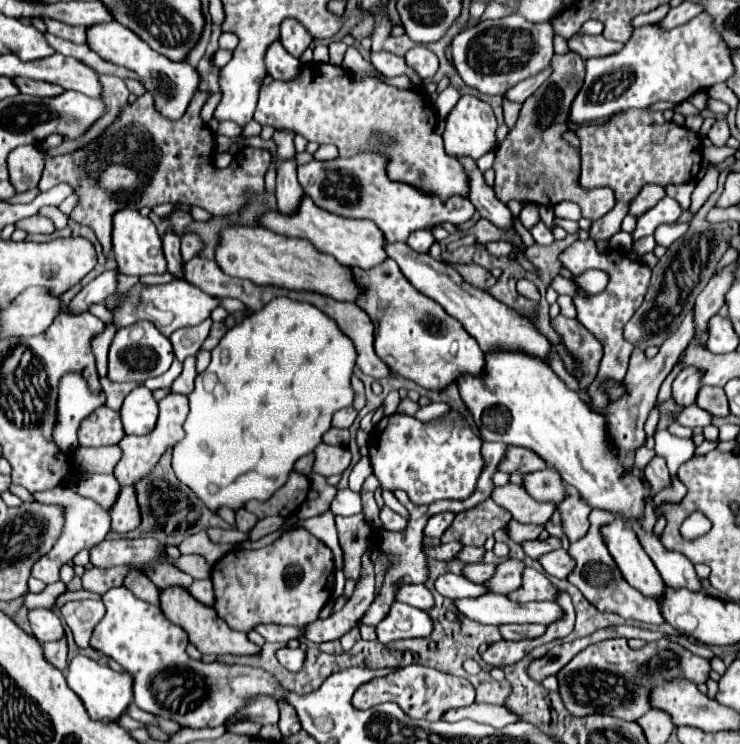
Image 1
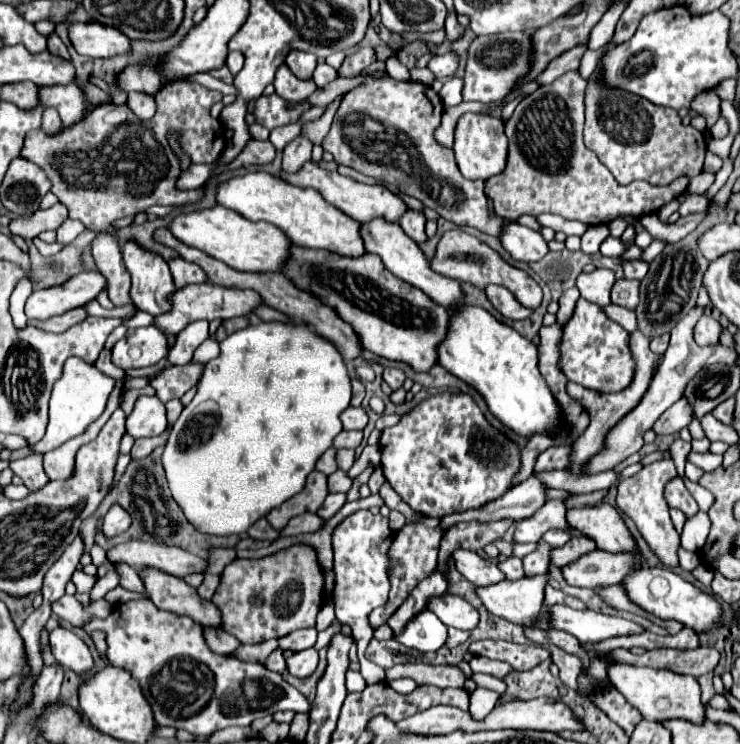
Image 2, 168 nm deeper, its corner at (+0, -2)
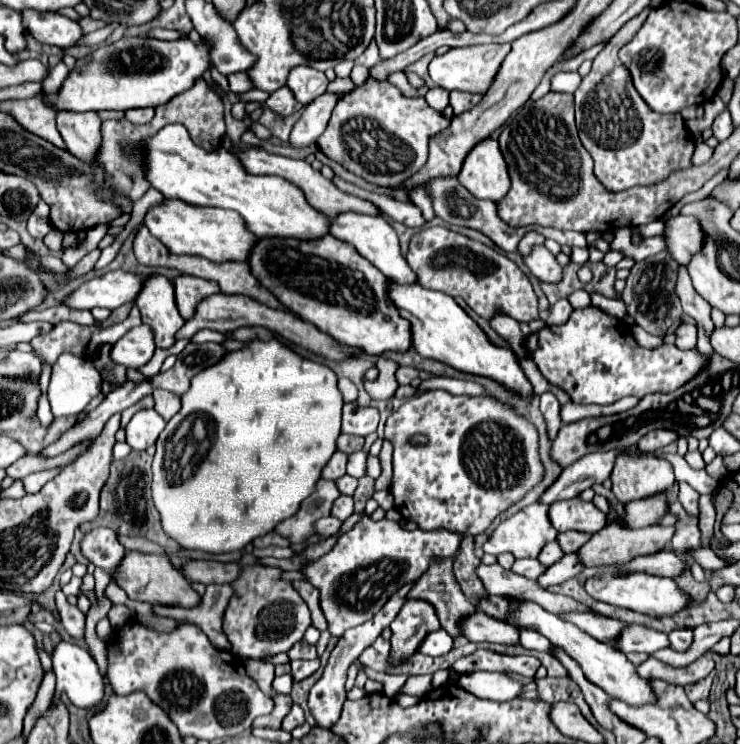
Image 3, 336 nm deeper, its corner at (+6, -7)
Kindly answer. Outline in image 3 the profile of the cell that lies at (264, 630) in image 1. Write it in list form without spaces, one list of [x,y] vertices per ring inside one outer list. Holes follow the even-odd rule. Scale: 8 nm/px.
[[[298,642],[298,646],[292,646],[288,656],[290,656],[290,660],[294,660],[294,658],[308,658],[308,660],[312,660],[312,658],[316,658],[316,646]]]

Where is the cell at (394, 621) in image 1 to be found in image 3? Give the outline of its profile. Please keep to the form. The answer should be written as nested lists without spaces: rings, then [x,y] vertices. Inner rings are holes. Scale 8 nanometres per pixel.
[[[440,628],[440,630],[426,636],[426,640],[420,644],[418,652],[426,654],[426,656],[444,656],[452,650],[452,646],[454,646],[452,636],[446,634],[446,630]]]

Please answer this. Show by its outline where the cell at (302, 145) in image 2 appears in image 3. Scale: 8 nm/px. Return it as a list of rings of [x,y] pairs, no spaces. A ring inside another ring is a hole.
[[[324,92],[314,102],[310,102],[304,108],[298,122],[294,124],[294,130],[290,134],[290,144],[294,148],[304,148],[304,146],[310,146],[312,142],[316,142],[318,136],[324,132],[324,128],[330,120],[330,114],[332,114],[334,106],[338,104],[338,100],[340,100],[338,94]]]

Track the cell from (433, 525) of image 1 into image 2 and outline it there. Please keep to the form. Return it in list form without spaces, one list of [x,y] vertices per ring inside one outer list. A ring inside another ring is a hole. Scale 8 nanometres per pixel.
[[[426,517],[418,523],[410,523],[410,525],[404,525],[392,545],[390,545],[390,551],[388,551],[388,559],[392,561],[392,569],[388,569],[388,579],[390,579],[390,597],[386,601],[386,605],[374,609],[370,613],[370,625],[372,627],[378,627],[378,625],[384,625],[386,619],[400,607],[400,603],[408,597],[408,593],[414,589],[414,585],[428,577],[430,571],[438,565],[438,549],[440,549],[440,537],[444,537],[444,529],[440,529],[440,519],[432,519],[432,517]]]

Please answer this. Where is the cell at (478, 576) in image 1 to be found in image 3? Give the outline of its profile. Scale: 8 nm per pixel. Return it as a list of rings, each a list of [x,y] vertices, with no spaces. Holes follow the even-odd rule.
[[[522,558],[522,560],[516,560],[516,562],[514,562],[512,570],[514,570],[516,574],[522,574],[522,576],[526,576],[526,578],[536,580],[536,578],[540,578],[540,574],[546,572],[546,566],[542,566],[542,562],[538,562],[538,560]]]

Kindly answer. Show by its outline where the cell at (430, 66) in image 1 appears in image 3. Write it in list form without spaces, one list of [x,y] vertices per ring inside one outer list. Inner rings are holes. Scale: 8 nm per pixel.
[[[480,44],[466,48],[450,48],[446,54],[434,56],[430,62],[430,78],[444,90],[466,90],[474,94],[486,94],[494,82],[494,74],[498,74],[498,66],[504,62],[510,52],[510,44]]]

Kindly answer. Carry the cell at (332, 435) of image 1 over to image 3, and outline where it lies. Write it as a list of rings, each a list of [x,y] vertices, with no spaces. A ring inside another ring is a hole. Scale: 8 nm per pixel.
[[[340,434],[338,436],[338,450],[340,452],[352,454],[352,452],[362,450],[362,446],[364,446],[364,438],[362,436],[350,436],[350,434]]]

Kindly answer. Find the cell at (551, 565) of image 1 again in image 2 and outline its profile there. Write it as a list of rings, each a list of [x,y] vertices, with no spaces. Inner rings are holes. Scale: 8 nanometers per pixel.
[[[594,549],[580,557],[580,561],[572,561],[572,565],[564,565],[562,577],[568,585],[576,587],[604,587],[622,581],[634,565],[634,557],[626,553],[606,553]]]

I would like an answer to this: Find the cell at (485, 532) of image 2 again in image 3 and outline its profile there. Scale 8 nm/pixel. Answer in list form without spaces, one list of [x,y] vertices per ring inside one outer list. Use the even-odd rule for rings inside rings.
[[[446,558],[442,562],[430,564],[430,568],[422,574],[422,578],[410,588],[408,598],[426,600],[434,606],[440,626],[452,636],[462,636],[460,622],[462,618],[476,612],[472,602],[460,590],[454,574],[452,574],[452,560]]]

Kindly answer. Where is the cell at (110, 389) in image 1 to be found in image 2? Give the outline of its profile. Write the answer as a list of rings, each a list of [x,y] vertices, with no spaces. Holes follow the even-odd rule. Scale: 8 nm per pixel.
[[[146,387],[146,389],[126,389],[126,391],[122,393],[122,403],[120,403],[120,407],[122,407],[122,411],[124,411],[126,415],[132,411],[134,401],[136,401],[140,395],[154,395],[154,389],[152,389],[152,387]]]

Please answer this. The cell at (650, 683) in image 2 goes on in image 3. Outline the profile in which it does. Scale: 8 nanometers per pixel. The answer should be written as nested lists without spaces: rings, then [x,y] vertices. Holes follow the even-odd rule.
[[[484,594],[484,596],[478,596],[476,598],[476,610],[478,612],[484,612],[496,620],[504,620],[504,622],[510,622],[514,626],[520,626],[520,628],[528,628],[528,630],[536,630],[540,632],[542,636],[546,636],[550,642],[554,642],[556,646],[560,646],[570,658],[574,658],[584,676],[600,686],[608,696],[612,698],[618,698],[618,700],[624,700],[632,706],[640,706],[640,704],[648,704],[648,702],[654,702],[654,692],[650,688],[650,684],[638,676],[634,664],[616,648],[608,646],[608,644],[602,644],[594,638],[590,638],[586,632],[582,632],[578,626],[574,626],[572,622],[566,622],[550,612],[546,612],[542,606],[534,604],[534,602],[524,602],[524,600],[518,600],[518,608],[512,610],[510,608],[510,598],[506,596],[490,596],[490,594]]]

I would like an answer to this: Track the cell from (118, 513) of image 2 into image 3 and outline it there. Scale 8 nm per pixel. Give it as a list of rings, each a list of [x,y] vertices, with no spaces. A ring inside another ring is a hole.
[[[98,526],[98,528],[90,530],[88,534],[84,534],[84,538],[80,542],[80,552],[94,566],[100,566],[108,574],[112,574],[116,570],[118,562],[122,562],[122,558],[126,554],[126,550],[118,542],[118,536],[114,534],[114,530],[106,528],[106,526]]]

